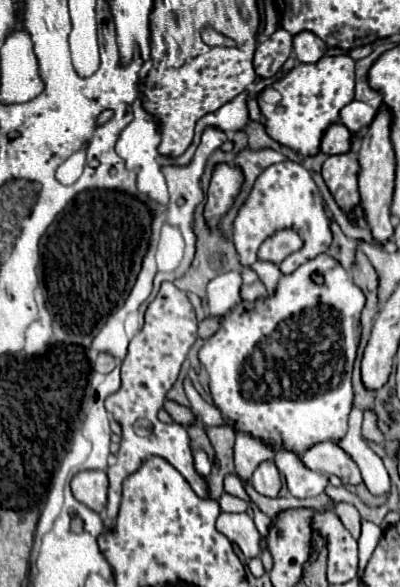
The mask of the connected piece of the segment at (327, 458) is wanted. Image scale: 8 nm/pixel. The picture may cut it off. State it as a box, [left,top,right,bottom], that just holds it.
[300,443,363,485]

